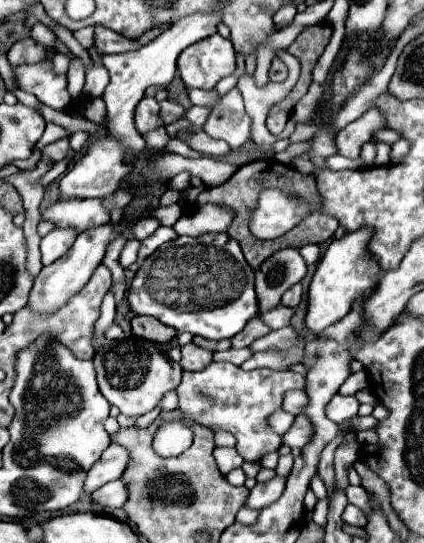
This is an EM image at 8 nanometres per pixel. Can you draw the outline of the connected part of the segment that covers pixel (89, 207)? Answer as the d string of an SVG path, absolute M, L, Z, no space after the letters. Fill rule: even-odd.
M81 199L81 201L57 201L43 213L45 221L53 221L57 229L75 227L79 233L85 229L109 223L109 213L101 199Z

